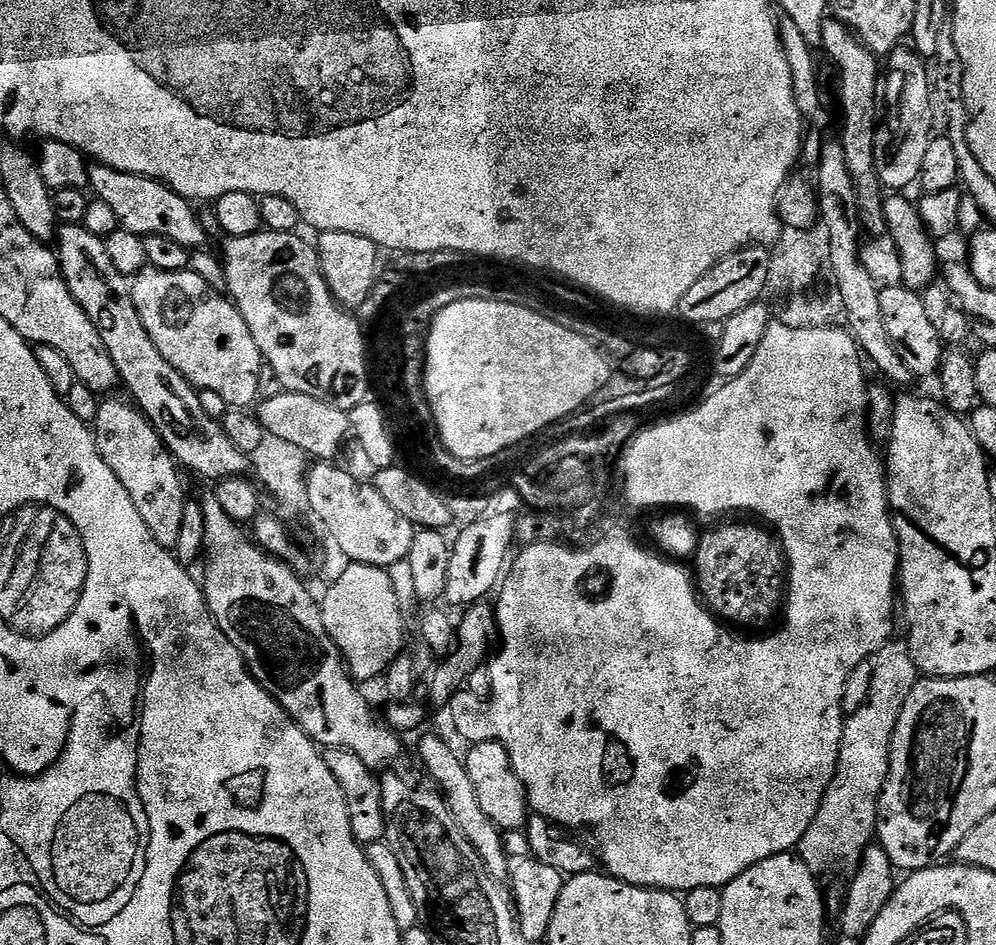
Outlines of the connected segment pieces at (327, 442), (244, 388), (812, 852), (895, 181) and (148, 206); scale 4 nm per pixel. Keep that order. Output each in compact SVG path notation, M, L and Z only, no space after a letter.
M287 390L277 393L257 405L256 415L262 422L264 430L280 440L298 446L313 459L322 462L335 461L344 440L347 436L349 438L351 433L348 413L329 403L323 397L298 394Z
M151 266L139 272L131 286L134 306L142 326L146 326L146 334L150 334L162 358L181 372L193 388L214 390L233 408L247 409L257 403L262 357L250 326L246 326L227 295L214 291L191 270L163 272Z
M889 642L876 653L874 657L874 678L872 679L872 689L868 695L868 700L857 712L851 713L844 721L844 733L840 743L836 773L822 798L820 809L814 818L814 822L810 822L806 834L802 834L800 839L798 855L805 864L809 866L817 866L816 864L841 864L842 867L852 870L860 863L860 857L865 848L873 843L876 836L880 795L890 770L892 735L896 729L898 718L902 714L902 706L917 679L916 663L907 643L900 642L900 644L895 644L895 642Z
M908 46L895 49L886 58L886 71L882 82L882 115L877 125L875 136L875 166L876 176L883 189L890 192L902 192L906 187L919 181L923 159L929 142L934 138L934 114L936 107L930 104L930 88L925 61Z
M99 162L89 167L88 182L95 199L107 202L114 209L114 214L118 214L120 227L128 232L142 237L161 235L189 250L200 250L207 245L204 243L208 240L208 232L204 229L203 222L196 217L196 212L192 209L195 207L168 185L151 180L148 176L119 172Z

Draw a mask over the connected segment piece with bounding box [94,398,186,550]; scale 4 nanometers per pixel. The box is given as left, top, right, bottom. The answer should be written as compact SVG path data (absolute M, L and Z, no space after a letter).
M112 398L100 400L100 409L94 421L94 435L98 450L102 454L106 466L110 466L110 470L114 470L118 482L122 482L122 486L126 486L130 498L134 498L134 506L138 506L138 514L142 514L142 522L146 522L150 534L154 534L154 538L162 547L169 550L175 549L178 534L182 534L182 514L186 503L184 484L180 481L181 469L168 447L164 445L164 439L156 433L155 426L146 419L135 403L129 402L127 399L124 399L125 401L108 399Z

